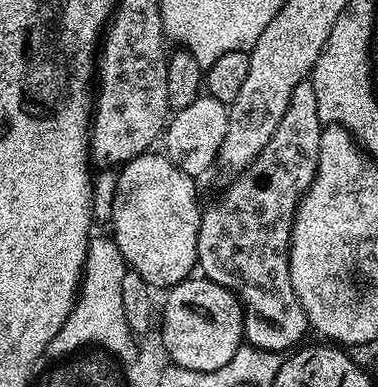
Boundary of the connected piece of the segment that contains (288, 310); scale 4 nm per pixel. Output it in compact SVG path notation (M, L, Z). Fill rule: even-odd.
M307 79L296 87L296 91L292 91L292 99L288 103L288 111L284 111L284 119L280 119L280 127L276 127L272 139L268 139L268 147L264 147L264 151L260 151L258 158L231 180L234 182L227 187L226 194L210 210L207 208L203 212L202 222L198 228L197 268L200 270L201 276L207 277L212 283L220 283L220 287L230 289L238 297L238 302L242 305L242 332L244 334L245 344L262 348L264 351L285 354L287 351L293 350L303 340L301 337L305 333L308 333L304 307L300 307L300 299L296 299L296 291L292 291L292 277L290 275L290 232L294 226L294 213L298 210L299 200L306 194L308 187L312 183L312 179L316 175L316 163L320 159L320 135L323 128L320 111L316 111L316 91L312 91L312 83Z

